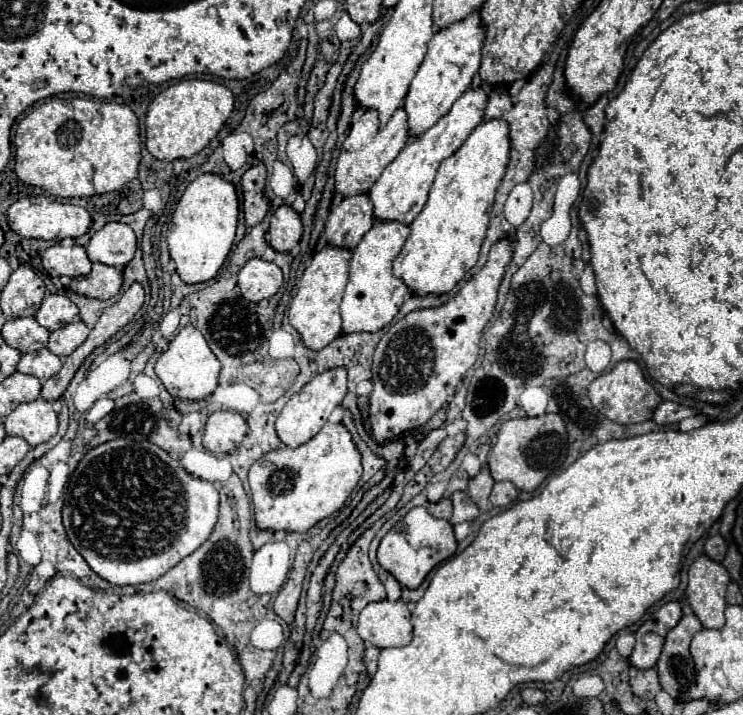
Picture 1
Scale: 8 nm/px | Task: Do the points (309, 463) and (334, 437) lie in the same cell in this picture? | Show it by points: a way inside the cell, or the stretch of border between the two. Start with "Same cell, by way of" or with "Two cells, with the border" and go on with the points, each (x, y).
Same cell, by way of (335, 455)

